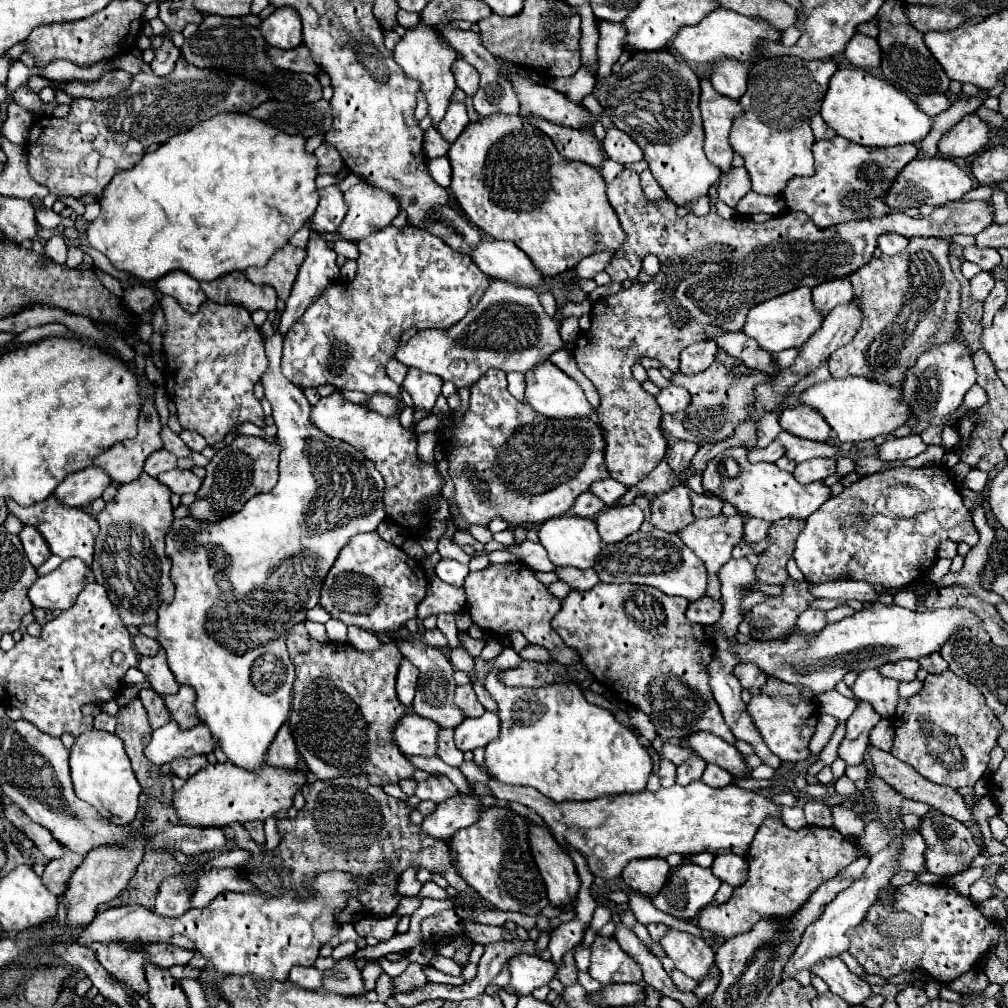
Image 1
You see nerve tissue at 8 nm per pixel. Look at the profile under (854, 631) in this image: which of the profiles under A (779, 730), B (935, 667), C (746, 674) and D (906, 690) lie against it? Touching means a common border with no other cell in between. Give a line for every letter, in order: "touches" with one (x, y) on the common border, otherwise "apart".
A: touches (783, 681)
B: touches (929, 655)
C: touches (757, 665)
D: apart

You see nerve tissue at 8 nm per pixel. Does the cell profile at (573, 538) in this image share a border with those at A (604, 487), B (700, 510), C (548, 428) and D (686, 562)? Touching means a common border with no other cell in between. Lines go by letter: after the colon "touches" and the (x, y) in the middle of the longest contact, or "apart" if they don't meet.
A: apart
B: apart
C: touches (552, 517)
D: touches (598, 555)

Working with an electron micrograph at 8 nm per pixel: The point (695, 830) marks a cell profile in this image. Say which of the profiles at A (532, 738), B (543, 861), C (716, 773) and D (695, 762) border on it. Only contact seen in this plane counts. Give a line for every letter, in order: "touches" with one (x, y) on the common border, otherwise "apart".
A: touches (565, 800)
B: touches (556, 841)
C: touches (713, 786)
D: touches (687, 783)

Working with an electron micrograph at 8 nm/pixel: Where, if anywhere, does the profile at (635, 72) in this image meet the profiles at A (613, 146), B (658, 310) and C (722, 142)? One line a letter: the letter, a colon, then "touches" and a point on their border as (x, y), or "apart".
A: touches (632, 138)
B: touches (672, 200)
C: touches (704, 132)

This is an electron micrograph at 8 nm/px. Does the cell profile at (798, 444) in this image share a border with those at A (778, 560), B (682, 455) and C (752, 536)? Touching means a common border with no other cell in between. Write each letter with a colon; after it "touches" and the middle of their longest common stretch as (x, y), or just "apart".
A: apart
B: apart
C: apart

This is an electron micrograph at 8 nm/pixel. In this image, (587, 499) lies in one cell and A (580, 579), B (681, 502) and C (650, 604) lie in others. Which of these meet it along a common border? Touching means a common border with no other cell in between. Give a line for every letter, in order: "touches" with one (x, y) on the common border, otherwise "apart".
A: apart
B: apart
C: apart

